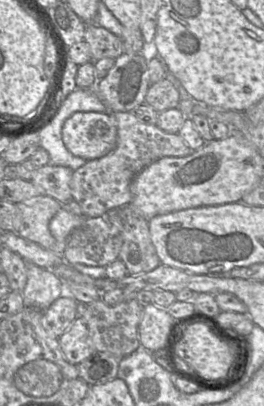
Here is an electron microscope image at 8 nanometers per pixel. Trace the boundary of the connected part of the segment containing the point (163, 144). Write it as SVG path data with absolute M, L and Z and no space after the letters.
M134 112L111 113L117 123L116 147L103 157L88 160L74 171L70 182L73 200L81 207L84 217L100 217L111 209L129 206L132 199L130 185L145 167L163 157L184 157L192 152L179 134L145 124Z

